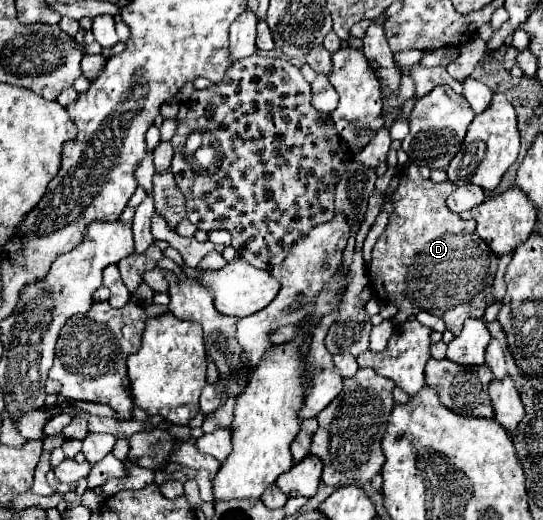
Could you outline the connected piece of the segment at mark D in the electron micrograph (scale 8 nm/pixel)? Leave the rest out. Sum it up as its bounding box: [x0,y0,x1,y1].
[369,164,497,336]

